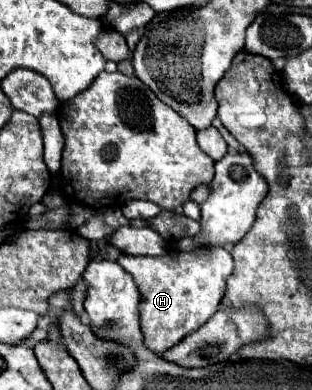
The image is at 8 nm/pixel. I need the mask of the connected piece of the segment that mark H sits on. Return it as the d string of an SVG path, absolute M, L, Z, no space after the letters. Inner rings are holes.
M201 247L193 253L165 253L161 257L121 255L117 263L133 275L139 287L139 317L145 345L159 355L213 317L225 295L225 281L233 271L233 257L223 247Z

